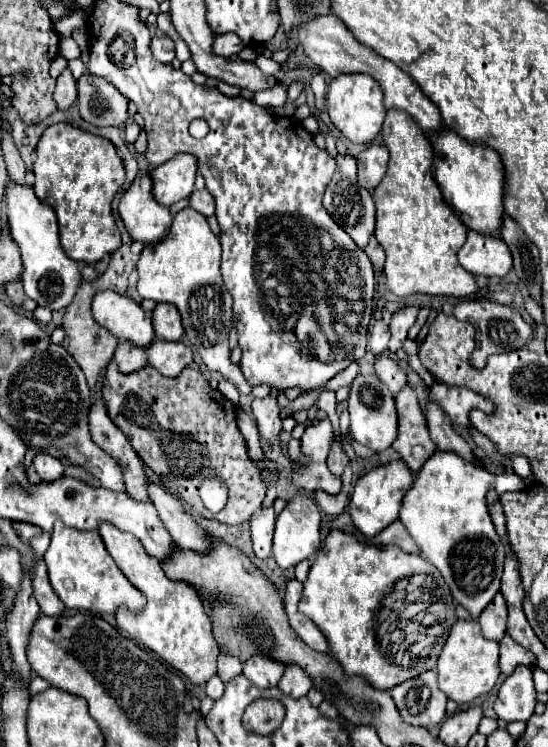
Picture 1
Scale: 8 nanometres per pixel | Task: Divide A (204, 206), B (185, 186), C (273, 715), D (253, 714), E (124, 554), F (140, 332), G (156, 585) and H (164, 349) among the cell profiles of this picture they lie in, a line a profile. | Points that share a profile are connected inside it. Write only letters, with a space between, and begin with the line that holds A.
A
B
C D
E G
F
H

